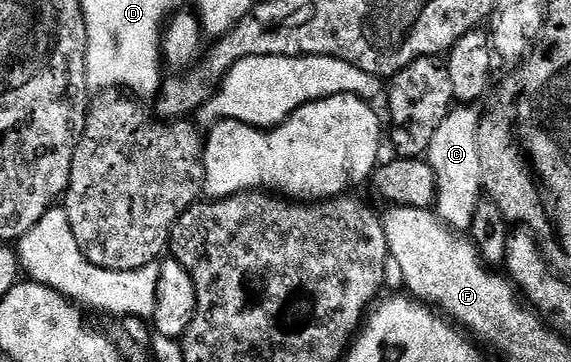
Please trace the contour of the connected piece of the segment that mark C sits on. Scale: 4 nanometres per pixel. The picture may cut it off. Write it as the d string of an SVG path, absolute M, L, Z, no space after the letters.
M462 104L450 109L449 114L439 123L427 154L428 163L435 171L437 180L435 212L453 231L469 230L475 207L483 199L479 159L479 127L482 114L476 113L475 109L472 104Z

